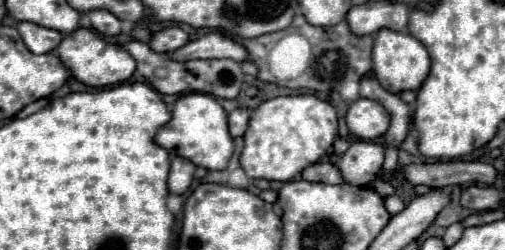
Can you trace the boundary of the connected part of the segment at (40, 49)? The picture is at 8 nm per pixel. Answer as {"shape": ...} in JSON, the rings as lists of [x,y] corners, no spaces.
{"shape":[[[20,22],[18,32],[22,34],[22,40],[30,48],[30,52],[34,52],[34,54],[52,52],[62,40],[60,32],[44,28],[44,26],[38,26],[38,24],[32,24],[32,22]]]}

